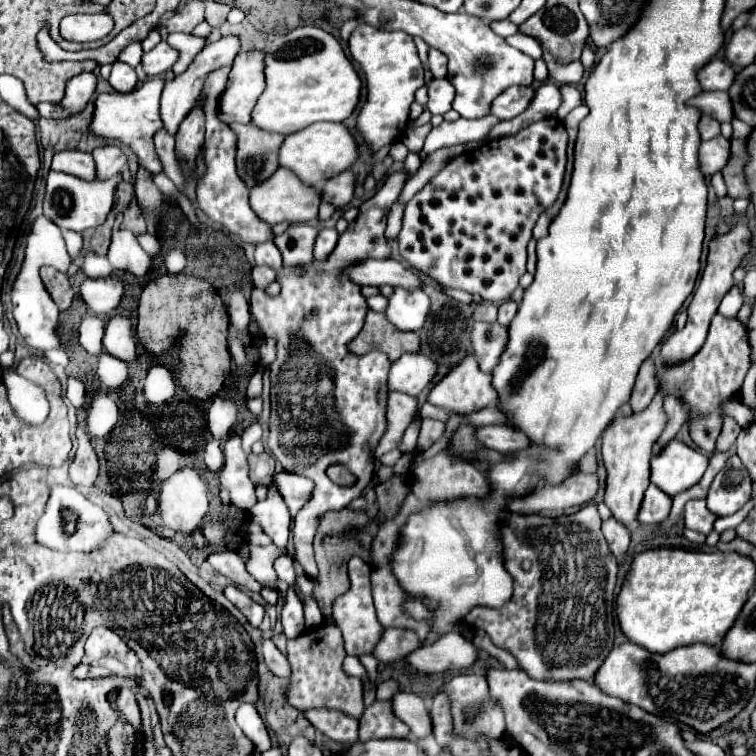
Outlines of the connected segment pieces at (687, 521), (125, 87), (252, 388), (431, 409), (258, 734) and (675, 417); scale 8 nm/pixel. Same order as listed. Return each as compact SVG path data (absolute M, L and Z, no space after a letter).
M690 500L684 508L684 526L702 534L712 532L716 516L706 508L706 500Z
M116 62L112 66L112 74L110 74L108 82L116 92L132 92L138 84L138 76L136 76L134 68L130 68L128 64Z
M259 367L249 378L246 389L246 397L248 399L261 395L263 387L262 374L263 368Z
M425 402L419 409L420 416L425 418L431 418L445 422L447 420L446 412L439 407L436 407L428 402Z
M242 704L236 712L236 722L242 728L242 732L254 742L256 750L270 750L272 748L268 728L266 728L264 720L260 718L254 704Z
M664 398L664 414L668 418L658 442L656 442L656 450L664 448L680 430L680 426L688 420L688 408L684 404L680 404L678 398Z

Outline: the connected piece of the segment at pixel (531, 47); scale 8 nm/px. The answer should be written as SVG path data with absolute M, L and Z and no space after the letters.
M516 32L514 36L508 36L508 38L506 38L506 42L508 42L510 46L518 48L520 52L524 52L524 54L532 56L534 60L542 58L542 50L540 50L540 44L538 44L534 38L530 38L530 36L522 34L522 32Z

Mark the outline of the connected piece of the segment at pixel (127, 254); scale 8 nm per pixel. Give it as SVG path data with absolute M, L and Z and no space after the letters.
M128 232L112 234L108 260L116 270L124 270L134 276L144 276L152 268L150 254L146 254L142 246L136 242L136 238L130 236Z

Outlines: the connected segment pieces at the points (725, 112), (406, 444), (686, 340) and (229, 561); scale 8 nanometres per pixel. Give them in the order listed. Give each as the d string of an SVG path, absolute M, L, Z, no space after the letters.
M702 92L688 104L698 106L704 114L716 118L718 122L732 122L732 100L726 92Z
M418 420L410 422L410 426L408 426L408 428L406 428L406 432L404 432L402 444L400 444L400 450L402 450L402 452L412 452L412 450L416 448L418 432L420 432L420 422L418 422Z
M736 224L730 228L730 232L722 234L722 236L714 236L712 242L710 242L710 252L708 252L708 264L702 272L702 278L700 278L700 284L692 296L692 302L688 306L688 322L682 330L678 332L672 332L664 346L662 346L662 352L660 352L660 358L664 360L664 364L676 364L684 358L690 358L694 356L704 340L706 340L706 334L708 334L708 326L710 326L710 320L712 316L716 314L718 306L720 306L720 300L724 298L724 294L734 286L734 270L742 264L744 256L750 252L750 240L752 240L752 234L750 234L750 228L746 224Z
M214 552L208 556L208 562L224 576L228 576L234 584L244 586L252 592L260 592L260 584L254 584L254 578L250 574L244 574L244 560L236 552Z

